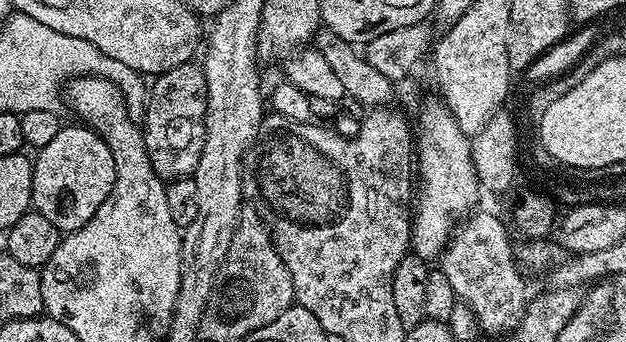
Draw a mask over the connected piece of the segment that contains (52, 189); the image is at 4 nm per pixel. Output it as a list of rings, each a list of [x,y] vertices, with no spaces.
[[[58,127],[55,138],[36,149],[32,157],[32,207],[63,234],[91,222],[95,210],[107,202],[115,186],[115,158],[111,158],[107,142],[92,128],[77,127],[81,128]]]

